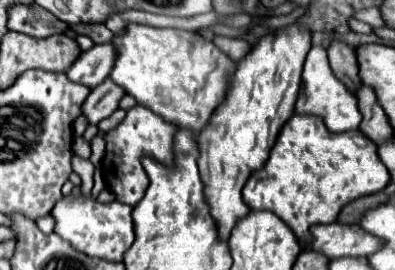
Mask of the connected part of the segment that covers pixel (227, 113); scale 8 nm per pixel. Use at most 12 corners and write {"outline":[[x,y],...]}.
{"outline":[[310,32],[264,36],[198,134],[218,238],[294,114]]}

